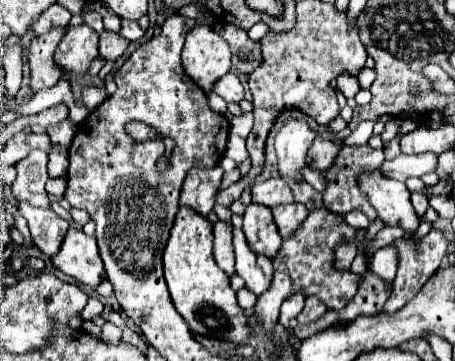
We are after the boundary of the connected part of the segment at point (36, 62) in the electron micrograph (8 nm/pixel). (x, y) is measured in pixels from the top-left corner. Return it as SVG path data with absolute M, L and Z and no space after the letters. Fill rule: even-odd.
M56 28L44 36L36 36L32 40L32 46L28 46L26 58L30 64L30 90L32 92L50 88L60 80L62 70L54 62L54 50L64 38L64 34L66 34L66 28Z

